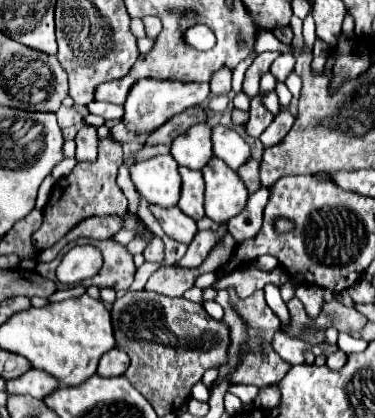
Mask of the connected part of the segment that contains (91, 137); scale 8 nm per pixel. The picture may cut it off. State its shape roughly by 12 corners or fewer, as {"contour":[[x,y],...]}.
{"contour":[[95,127],[77,133],[77,161],[97,159],[99,137]]}

